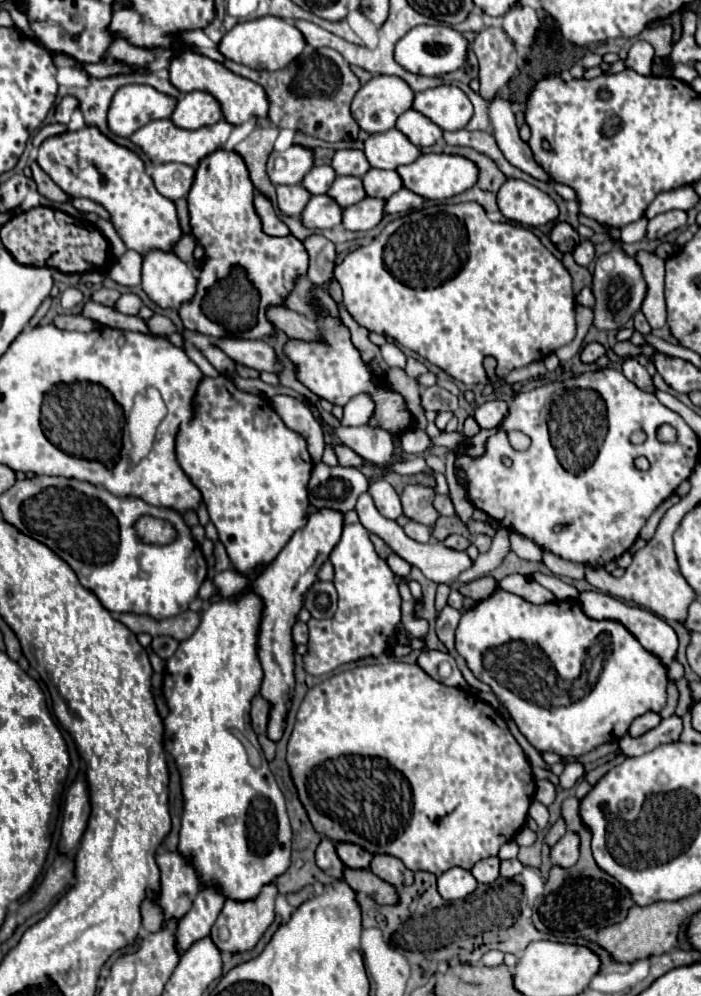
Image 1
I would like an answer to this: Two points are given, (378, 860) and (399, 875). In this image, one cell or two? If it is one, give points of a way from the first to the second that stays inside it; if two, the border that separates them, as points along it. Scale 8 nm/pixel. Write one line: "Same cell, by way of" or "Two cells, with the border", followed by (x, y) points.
Same cell, by way of (388, 869)

